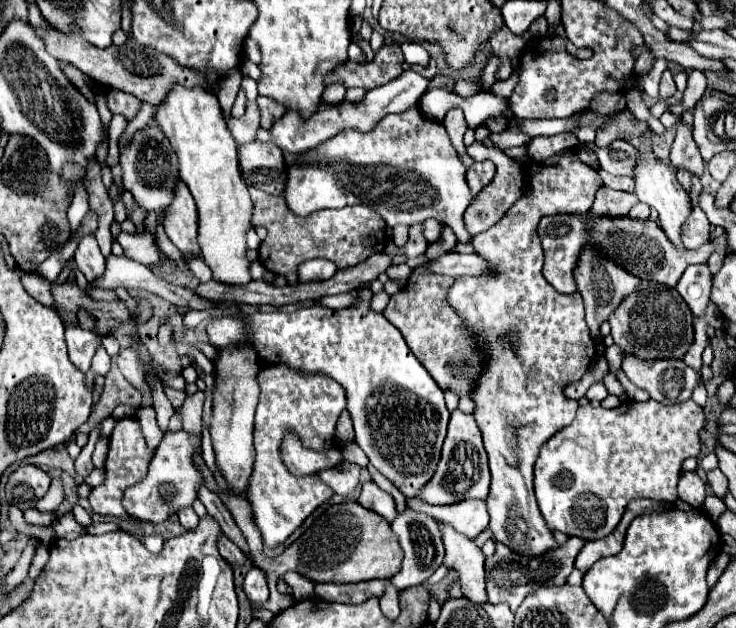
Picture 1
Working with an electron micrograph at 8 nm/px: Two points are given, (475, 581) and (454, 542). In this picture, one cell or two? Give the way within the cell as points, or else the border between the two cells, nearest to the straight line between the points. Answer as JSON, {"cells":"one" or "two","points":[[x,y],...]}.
{"cells":"one","points":[[462,562]]}

